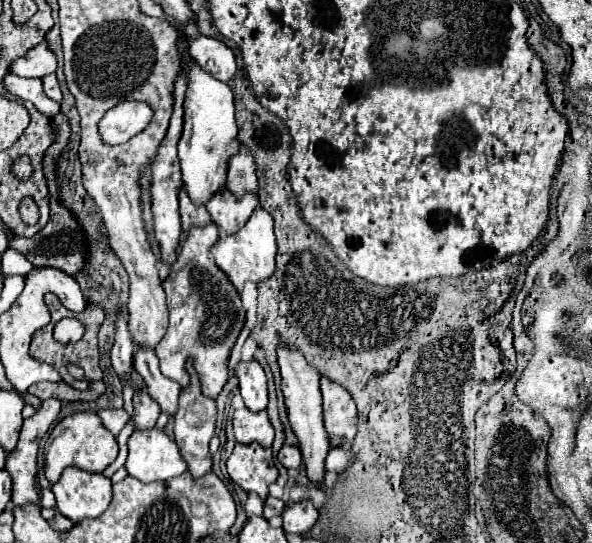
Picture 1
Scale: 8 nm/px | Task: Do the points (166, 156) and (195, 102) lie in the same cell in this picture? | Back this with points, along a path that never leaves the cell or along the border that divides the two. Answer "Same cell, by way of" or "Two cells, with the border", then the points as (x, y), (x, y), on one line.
Two cells, with the border (184, 187), (178, 157), (178, 143), (183, 133), (184, 101), (188, 88), (187, 68), (185, 67)

